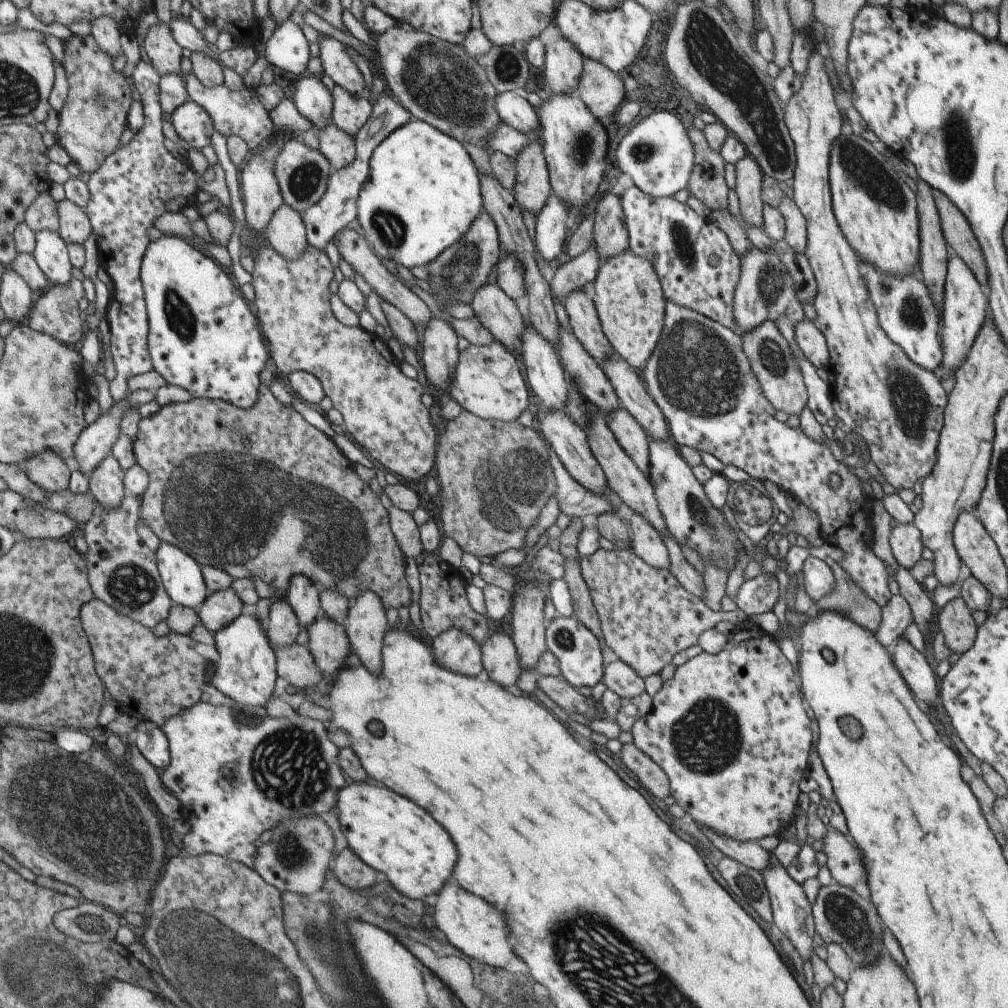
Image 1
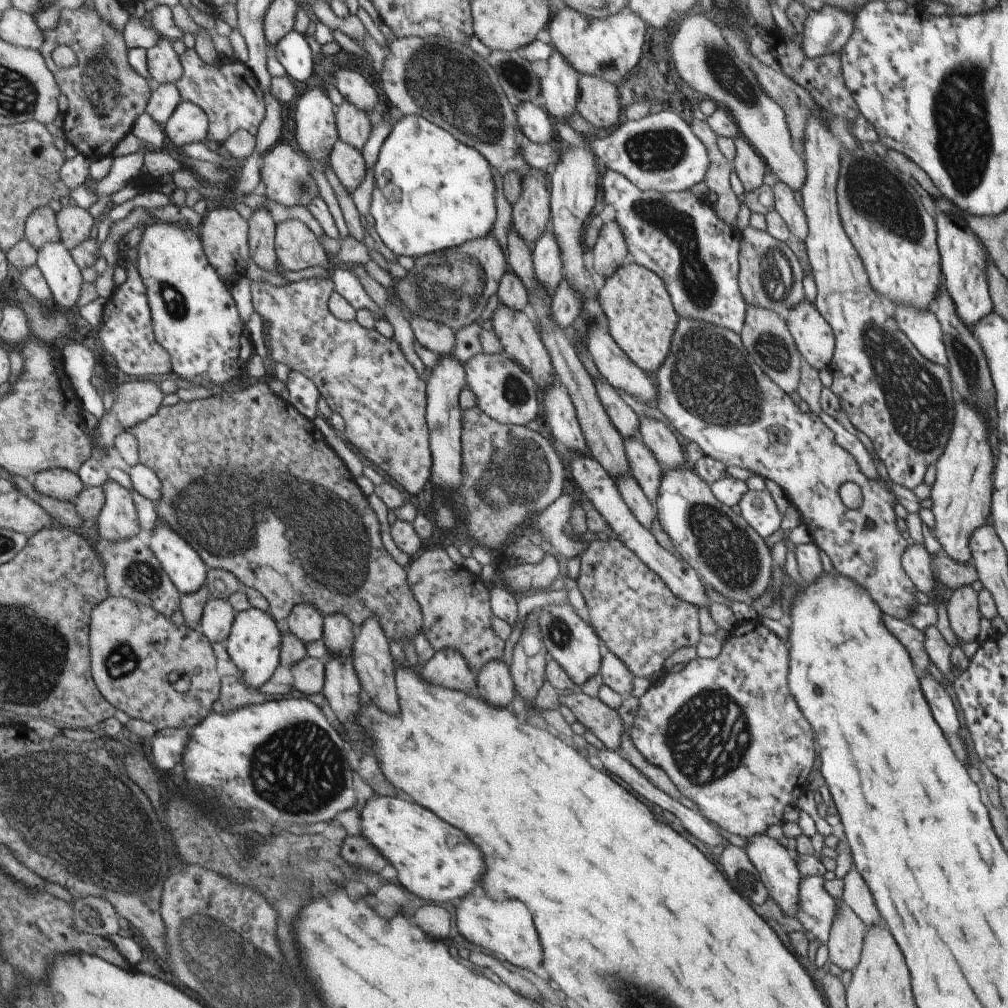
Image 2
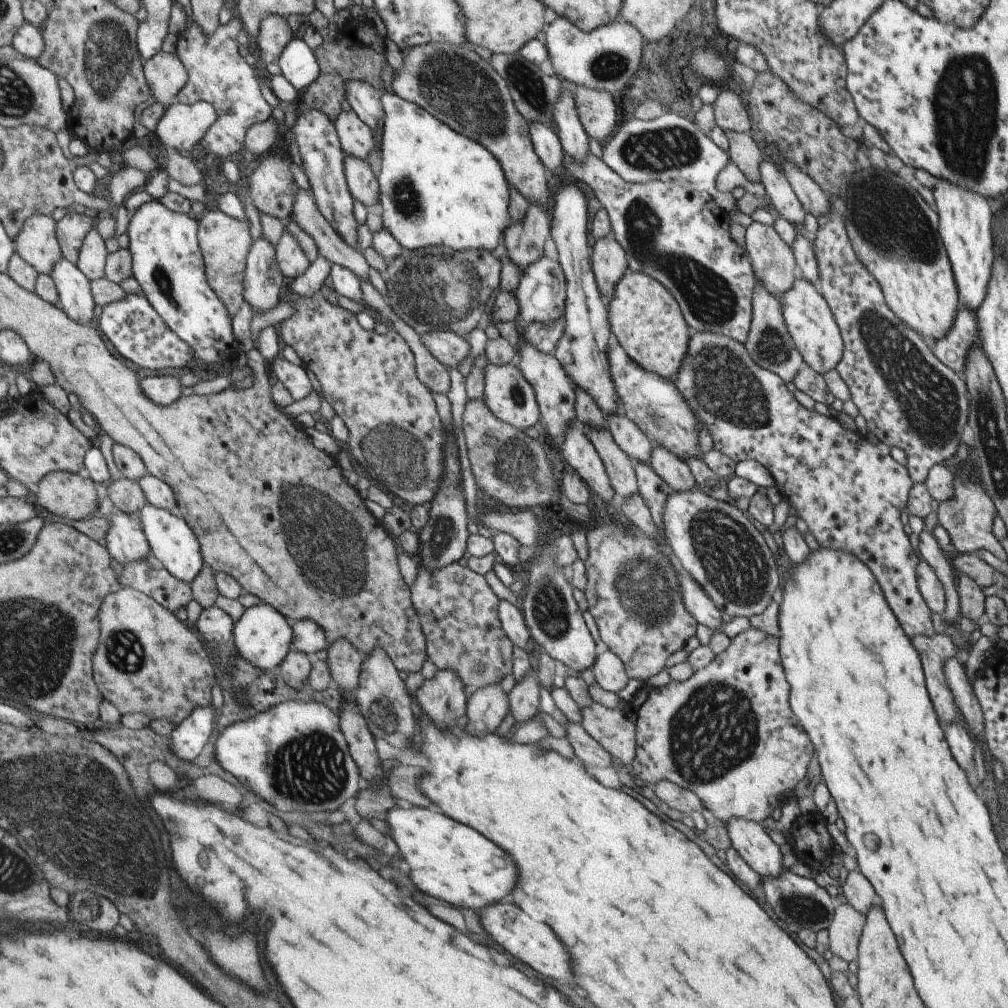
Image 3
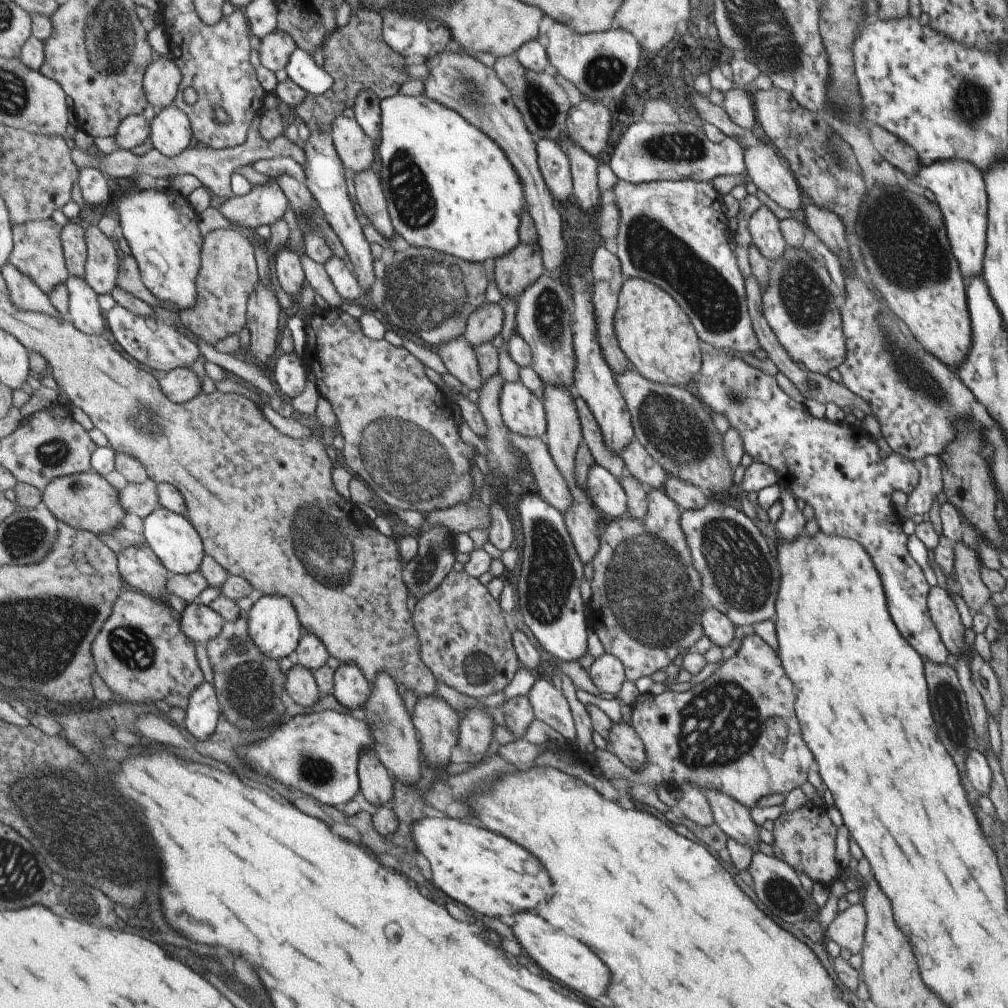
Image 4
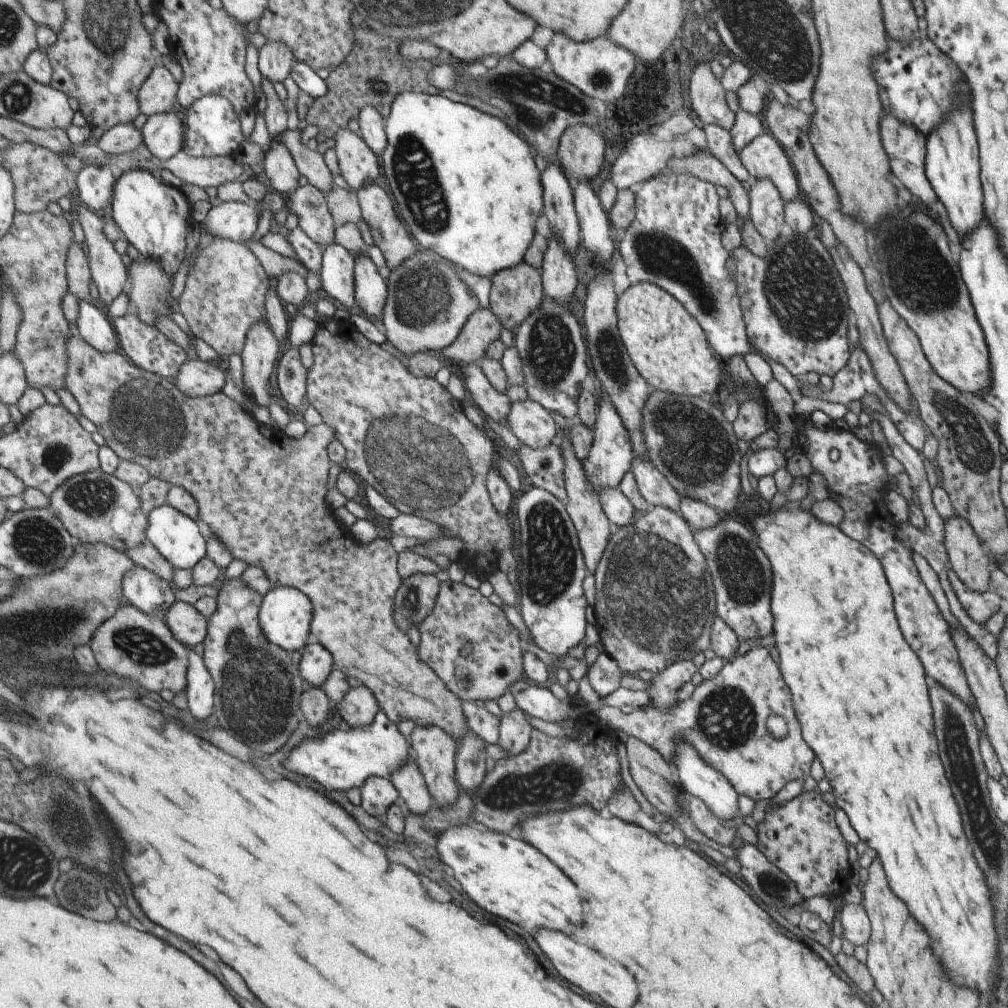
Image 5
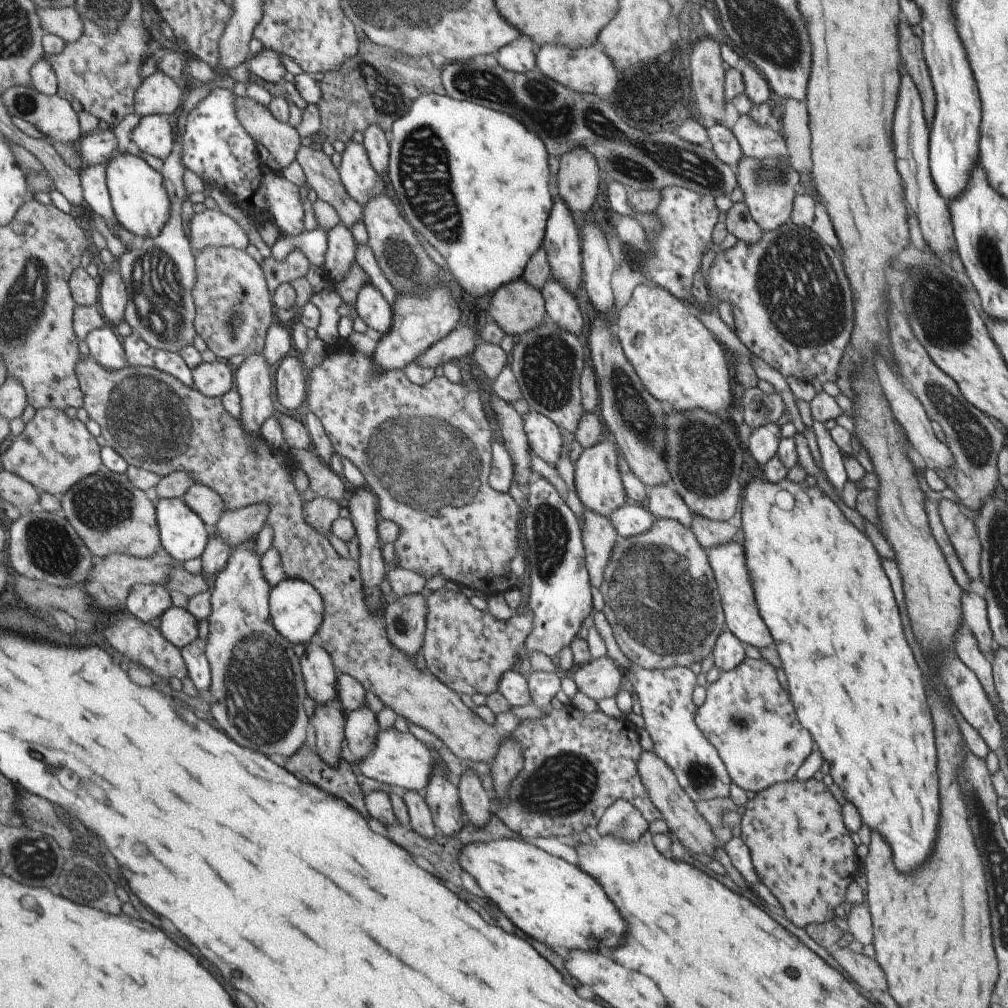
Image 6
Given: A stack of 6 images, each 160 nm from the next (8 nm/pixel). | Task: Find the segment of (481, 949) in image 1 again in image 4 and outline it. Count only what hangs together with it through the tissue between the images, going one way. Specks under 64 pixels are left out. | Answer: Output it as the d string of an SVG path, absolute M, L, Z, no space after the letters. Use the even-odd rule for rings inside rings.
M523 912L523 916L515 914L513 920L515 920L513 926L515 938L519 940L519 944L523 944L523 950L531 956L531 960L537 966L541 966L545 974L549 974L551 978L569 986L573 992L579 992L587 998L599 998L605 994L609 986L609 970L605 970L603 962L599 962L599 958L595 958L595 954L591 954L587 946L566 935L561 929L549 926L543 918L535 914L529 912Z

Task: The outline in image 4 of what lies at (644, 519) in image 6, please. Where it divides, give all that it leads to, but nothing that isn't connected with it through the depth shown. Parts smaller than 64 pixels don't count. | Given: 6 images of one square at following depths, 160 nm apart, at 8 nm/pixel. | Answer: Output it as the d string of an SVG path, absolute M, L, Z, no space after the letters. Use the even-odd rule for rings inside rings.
M593 465L588 470L584 490L595 507L603 514L617 518L626 510L626 496L622 486L606 468Z

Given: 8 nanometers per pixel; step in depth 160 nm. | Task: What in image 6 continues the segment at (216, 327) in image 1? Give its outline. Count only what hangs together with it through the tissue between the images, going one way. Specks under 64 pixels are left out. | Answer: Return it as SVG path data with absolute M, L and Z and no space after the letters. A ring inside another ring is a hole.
M126 152L117 154L107 166L108 186L117 221L140 241L146 238L154 240L164 232L173 216L172 198L165 187L164 175L149 166L141 156Z

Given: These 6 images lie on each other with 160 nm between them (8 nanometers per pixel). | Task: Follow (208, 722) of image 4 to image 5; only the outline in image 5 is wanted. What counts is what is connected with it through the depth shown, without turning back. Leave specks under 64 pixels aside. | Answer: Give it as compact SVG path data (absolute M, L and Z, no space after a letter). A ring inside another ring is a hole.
M195 650L191 652L191 664L188 668L188 688L185 691L191 712L197 718L205 720L205 718L215 714L215 681L207 668L204 657L199 656Z

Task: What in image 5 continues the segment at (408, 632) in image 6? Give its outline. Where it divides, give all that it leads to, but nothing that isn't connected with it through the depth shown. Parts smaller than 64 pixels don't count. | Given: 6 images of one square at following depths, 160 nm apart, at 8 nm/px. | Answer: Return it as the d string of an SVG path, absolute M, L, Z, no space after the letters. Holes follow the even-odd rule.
M434 573L401 580L393 597L392 622L403 634L431 614L439 582Z

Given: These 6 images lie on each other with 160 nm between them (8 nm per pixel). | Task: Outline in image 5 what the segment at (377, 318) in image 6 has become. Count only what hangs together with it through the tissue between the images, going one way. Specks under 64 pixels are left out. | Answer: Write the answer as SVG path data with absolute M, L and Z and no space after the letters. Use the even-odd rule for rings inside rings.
M367 254L354 256L354 299L356 310L377 323L386 297L386 285Z

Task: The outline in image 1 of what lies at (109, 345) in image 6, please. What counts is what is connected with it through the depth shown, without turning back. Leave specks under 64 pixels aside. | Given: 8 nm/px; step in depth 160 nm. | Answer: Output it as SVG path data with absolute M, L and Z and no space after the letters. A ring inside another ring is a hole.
M55 231L36 233L35 258L53 285L68 285L73 280L73 266L68 242Z

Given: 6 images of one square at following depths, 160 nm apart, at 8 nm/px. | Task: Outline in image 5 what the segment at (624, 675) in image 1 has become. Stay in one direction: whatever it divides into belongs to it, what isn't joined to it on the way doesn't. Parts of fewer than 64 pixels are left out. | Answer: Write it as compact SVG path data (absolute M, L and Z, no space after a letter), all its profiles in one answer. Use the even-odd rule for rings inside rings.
M603 651L586 669L587 680L600 697L607 696L620 687L619 678L622 674L617 663Z

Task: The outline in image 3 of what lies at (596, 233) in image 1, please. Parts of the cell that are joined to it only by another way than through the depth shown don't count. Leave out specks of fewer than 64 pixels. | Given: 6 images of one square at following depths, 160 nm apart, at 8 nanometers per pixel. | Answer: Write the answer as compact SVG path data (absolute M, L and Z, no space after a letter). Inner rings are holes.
M611 236L596 239L591 245L590 254L592 273L603 301L609 302L612 297L615 285L622 277L627 261L624 250L619 243Z

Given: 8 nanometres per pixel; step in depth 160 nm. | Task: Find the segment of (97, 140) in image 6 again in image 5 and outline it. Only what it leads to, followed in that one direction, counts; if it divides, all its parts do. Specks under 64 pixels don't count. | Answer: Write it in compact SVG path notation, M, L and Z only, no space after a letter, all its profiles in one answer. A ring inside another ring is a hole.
M132 123L115 125L101 140L97 146L107 154L127 154L143 144L141 131Z

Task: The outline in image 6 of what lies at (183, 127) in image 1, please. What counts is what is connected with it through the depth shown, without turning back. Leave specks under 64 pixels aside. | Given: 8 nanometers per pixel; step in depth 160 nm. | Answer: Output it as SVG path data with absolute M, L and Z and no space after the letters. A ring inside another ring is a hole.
M157 114L140 119L130 133L133 141L141 152L164 161L175 150L175 128L165 116Z

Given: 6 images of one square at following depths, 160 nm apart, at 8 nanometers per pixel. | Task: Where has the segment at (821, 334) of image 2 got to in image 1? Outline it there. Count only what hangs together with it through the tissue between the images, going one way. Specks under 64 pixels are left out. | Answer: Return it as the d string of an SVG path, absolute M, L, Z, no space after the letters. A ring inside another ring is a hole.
M805 316L794 323L794 341L797 350L816 369L828 364L828 348L821 331Z

